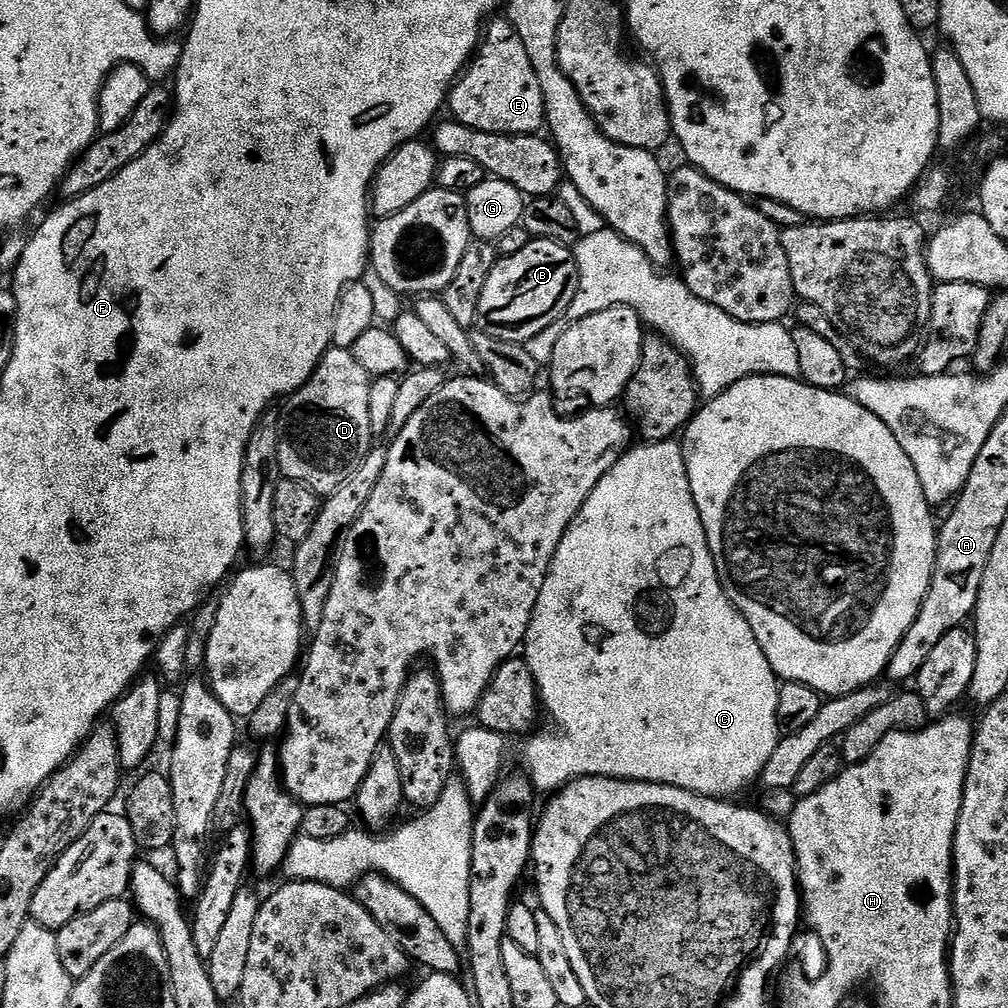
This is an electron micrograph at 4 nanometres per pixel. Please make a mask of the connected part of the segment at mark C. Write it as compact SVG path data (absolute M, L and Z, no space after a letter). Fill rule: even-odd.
M675 439L640 442L629 447L609 472L594 486L594 494L586 498L576 520L566 530L562 542L552 559L544 585L538 594L538 602L532 611L532 621L524 636L522 658L530 666L536 683L539 703L552 715L560 727L560 740L532 740L524 748L526 775L537 793L555 794L571 780L583 776L605 776L611 780L636 780L647 784L665 784L713 798L736 798L743 788L759 781L770 754L780 743L778 730L778 694L781 681L776 671L766 662L750 622L746 622L739 610L724 593L710 546L706 542L706 530L694 506L694 494L686 474L683 447Z

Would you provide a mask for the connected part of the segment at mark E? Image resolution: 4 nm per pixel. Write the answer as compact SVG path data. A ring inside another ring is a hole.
M506 18L496 19L487 21L480 47L476 49L468 67L452 85L446 108L447 111L452 111L449 112L451 119L458 124L465 124L467 128L499 136L530 136L539 133L546 124L542 86L538 86L538 74L534 66L530 66L530 54L526 54L526 46L522 46L522 38L518 38L514 26Z

